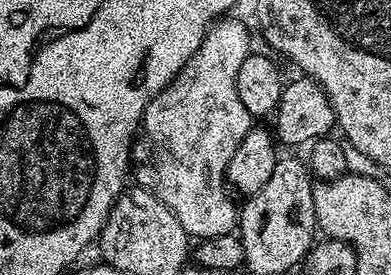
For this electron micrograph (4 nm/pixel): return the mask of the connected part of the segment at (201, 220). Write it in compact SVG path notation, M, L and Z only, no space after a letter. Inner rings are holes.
M222 18L213 27L205 33L201 45L198 50L187 63L181 67L176 78L168 84L159 94L155 94L149 100L149 105L145 108L145 113L141 116L139 125L139 135L135 140L135 156L141 159L141 164L134 163L131 168L131 176L133 176L140 187L145 188L152 195L167 206L167 210L174 214L175 218L182 223L183 230L188 232L190 237L208 238L211 236L224 236L232 233L239 224L239 208L233 205L234 197L227 191L227 181L225 179L225 171L231 162L231 154L235 154L235 150L239 146L239 142L243 142L245 135L249 133L251 127L251 117L247 110L243 110L243 102L239 102L239 94L235 90L235 78L239 74L239 66L243 66L243 58L251 55L249 48L249 32L237 20L229 20L233 18Z

